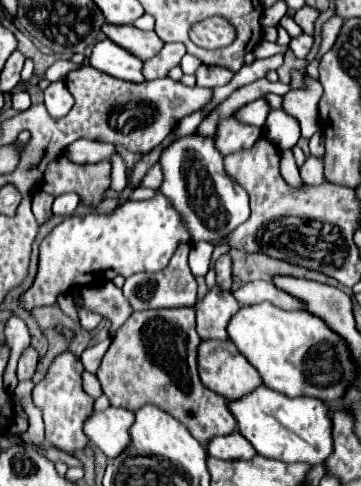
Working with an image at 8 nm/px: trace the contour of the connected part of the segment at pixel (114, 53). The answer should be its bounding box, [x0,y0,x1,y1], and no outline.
[89,38,145,84]

